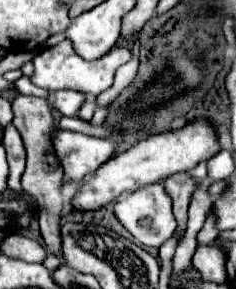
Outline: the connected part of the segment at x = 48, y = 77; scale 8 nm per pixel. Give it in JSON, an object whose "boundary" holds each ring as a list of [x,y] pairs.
{"boundary":[[[63,40],[55,46],[49,46],[41,52],[35,54],[33,58],[33,64],[35,64],[35,72],[31,76],[31,82],[35,86],[41,86],[49,92],[53,90],[63,90],[63,88],[69,88],[69,90],[77,90],[77,92],[83,92],[83,94],[91,94],[91,96],[97,96],[99,92],[107,90],[111,84],[113,84],[113,76],[115,76],[115,70],[125,64],[127,60],[131,58],[131,52],[125,44],[115,44],[115,48],[111,48],[111,52],[107,52],[105,56],[101,56],[99,60],[83,60],[73,48],[71,48],[71,40]]]}

